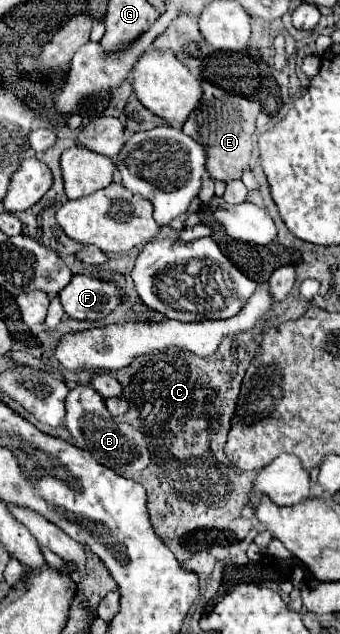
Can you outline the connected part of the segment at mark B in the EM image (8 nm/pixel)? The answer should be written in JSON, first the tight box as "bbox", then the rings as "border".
{"bbox":[65,386,151,474],"border":[[[77,386],[69,392],[65,428],[71,432],[73,444],[77,448],[87,450],[99,464],[115,470],[117,474],[137,474],[151,462],[147,436],[143,432],[137,432],[137,428],[123,422],[121,418],[113,418],[103,398],[91,386]]]}

